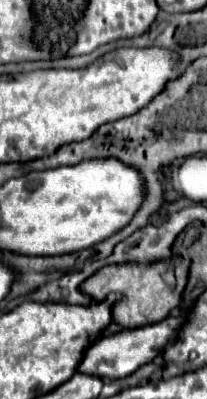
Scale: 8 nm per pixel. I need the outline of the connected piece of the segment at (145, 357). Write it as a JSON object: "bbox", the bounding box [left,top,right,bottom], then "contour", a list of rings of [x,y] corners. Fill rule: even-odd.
{"bbox":[78,312,184,380],"contour":[[[184,312],[182,318],[166,318],[160,324],[144,326],[138,330],[120,330],[110,338],[100,338],[84,352],[84,358],[78,364],[78,374],[106,378],[106,380],[116,380],[132,374],[136,368],[152,362],[162,352],[162,348],[174,338],[176,328],[180,328],[180,322],[184,322]]]}

